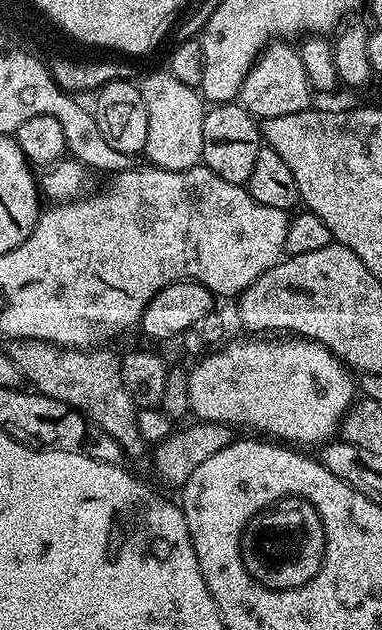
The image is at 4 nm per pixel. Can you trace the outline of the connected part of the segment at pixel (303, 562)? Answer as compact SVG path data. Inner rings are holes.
M288 498L281 500L282 516L277 515L277 510L267 509L254 516L248 524L247 531L242 534L242 560L248 573L258 583L270 587L274 591L287 591L304 585L316 573L320 573L322 562L326 556L326 530L322 518L307 499Z

